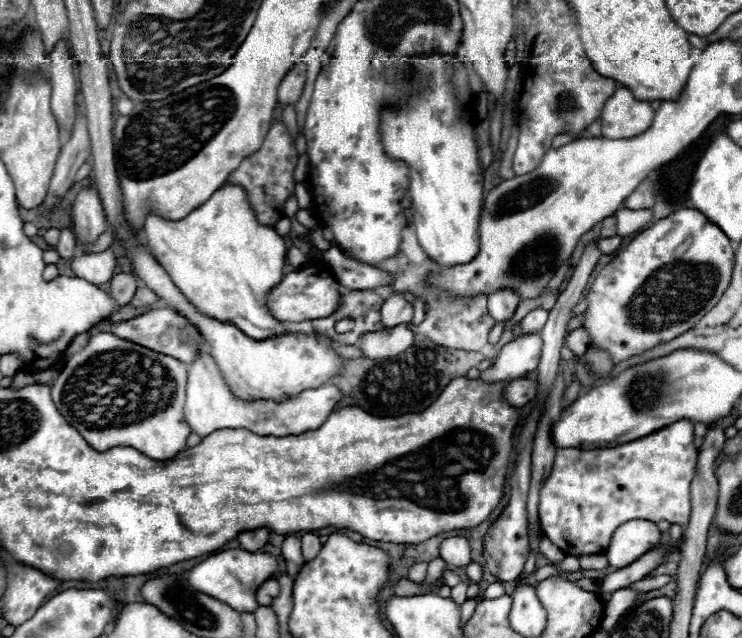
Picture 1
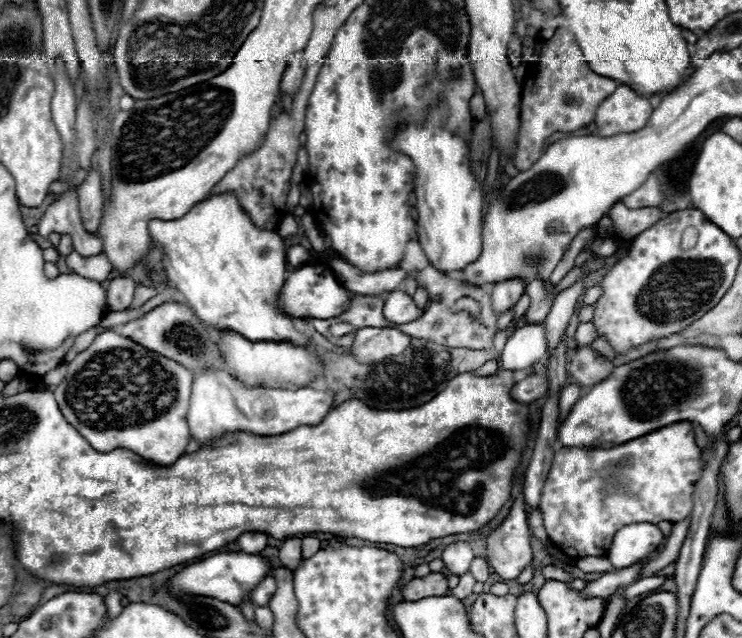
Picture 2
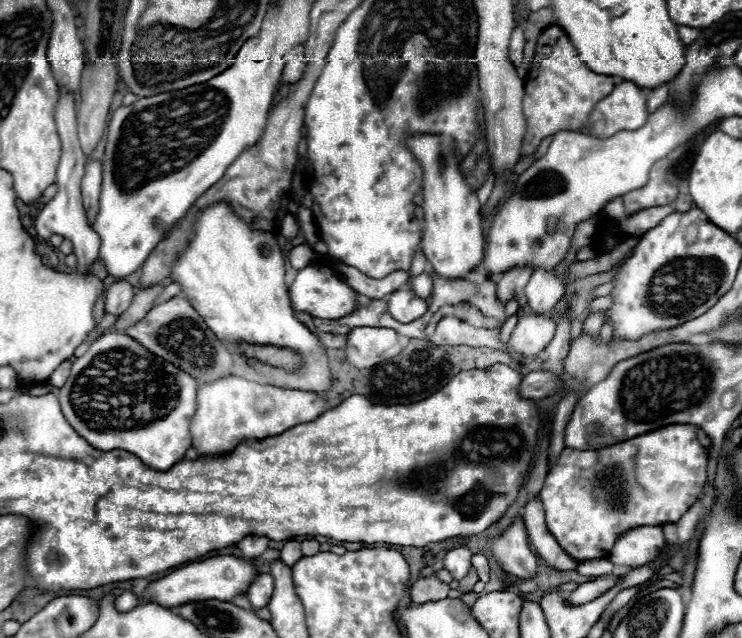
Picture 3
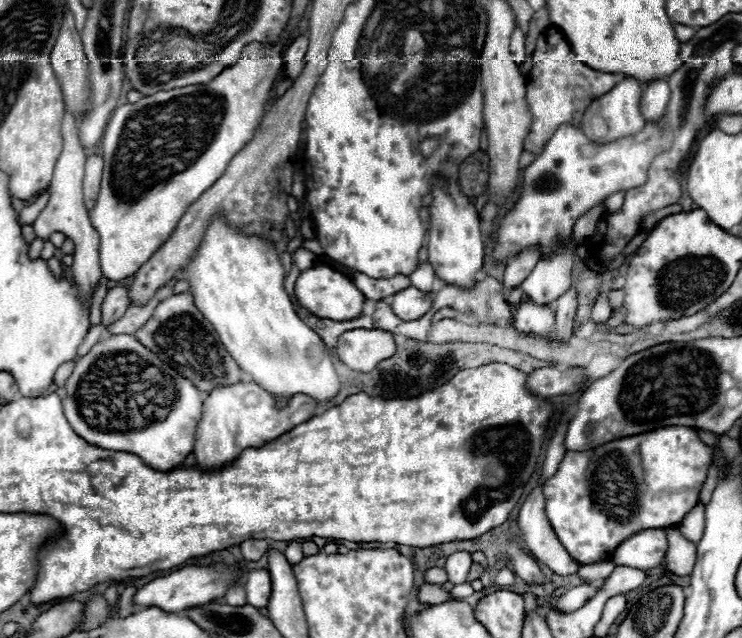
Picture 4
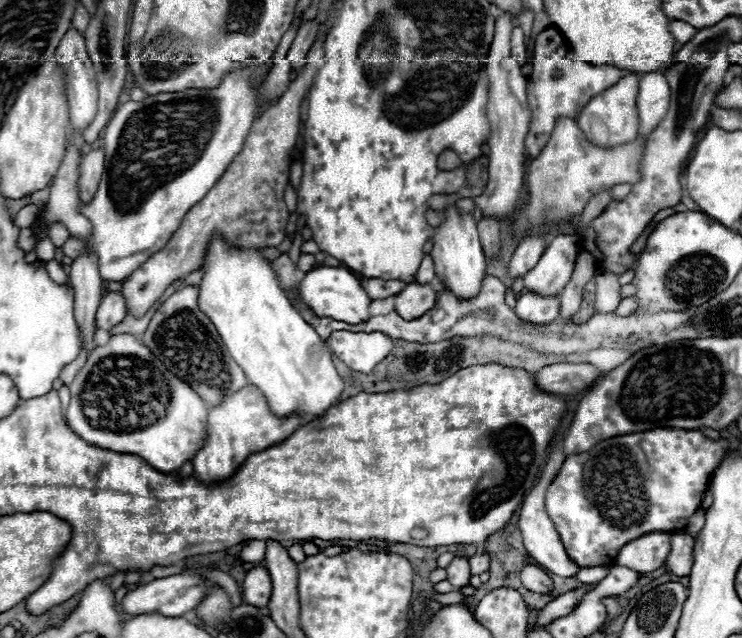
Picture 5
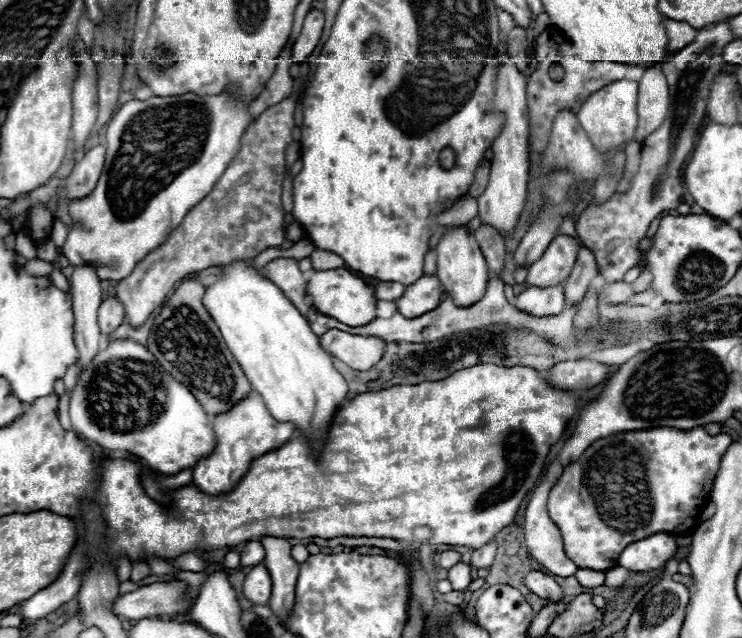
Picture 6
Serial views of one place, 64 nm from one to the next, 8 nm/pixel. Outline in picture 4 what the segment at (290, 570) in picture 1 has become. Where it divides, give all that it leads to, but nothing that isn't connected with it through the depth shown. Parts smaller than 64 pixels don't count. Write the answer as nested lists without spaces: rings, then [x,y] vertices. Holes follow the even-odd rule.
[[[290,542],[290,544],[286,546],[286,550],[284,550],[284,556],[286,556],[286,560],[288,560],[290,564],[298,564],[298,562],[304,558],[302,548],[300,548],[298,542]]]

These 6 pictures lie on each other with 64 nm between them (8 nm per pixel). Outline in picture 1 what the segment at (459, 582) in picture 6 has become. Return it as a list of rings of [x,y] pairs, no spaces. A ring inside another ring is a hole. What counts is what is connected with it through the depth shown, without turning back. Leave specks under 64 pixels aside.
[[[466,536],[446,538],[440,544],[440,558],[448,566],[462,566],[462,568],[466,568],[470,564],[470,546],[468,546]]]

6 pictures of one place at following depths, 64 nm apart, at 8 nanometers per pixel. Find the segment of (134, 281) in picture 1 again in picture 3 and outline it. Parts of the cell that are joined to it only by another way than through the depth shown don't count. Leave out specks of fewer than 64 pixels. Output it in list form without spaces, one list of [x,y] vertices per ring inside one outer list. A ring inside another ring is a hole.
[[[116,280],[108,290],[106,290],[106,312],[108,314],[122,314],[130,306],[134,298],[134,288],[126,280]]]

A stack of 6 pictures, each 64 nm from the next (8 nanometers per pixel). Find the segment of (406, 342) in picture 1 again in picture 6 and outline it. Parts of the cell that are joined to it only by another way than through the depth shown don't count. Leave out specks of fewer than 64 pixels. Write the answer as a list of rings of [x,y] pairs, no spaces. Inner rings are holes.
[[[328,330],[326,334],[320,336],[320,344],[332,356],[336,356],[344,364],[360,372],[366,372],[376,362],[380,362],[388,346],[378,336],[358,336],[358,334],[348,334],[342,330]]]

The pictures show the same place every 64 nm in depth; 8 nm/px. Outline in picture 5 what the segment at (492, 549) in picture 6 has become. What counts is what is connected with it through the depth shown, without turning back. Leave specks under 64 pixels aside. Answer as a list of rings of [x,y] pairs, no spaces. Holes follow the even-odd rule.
[[[486,552],[482,556],[472,556],[470,558],[470,574],[472,576],[480,576],[488,568],[490,568],[490,556]]]

